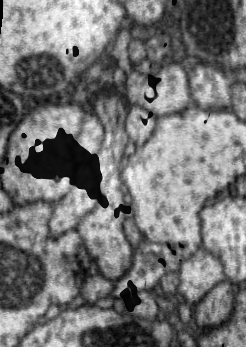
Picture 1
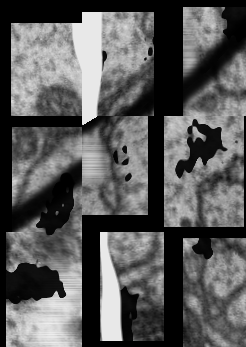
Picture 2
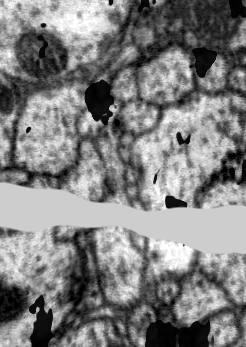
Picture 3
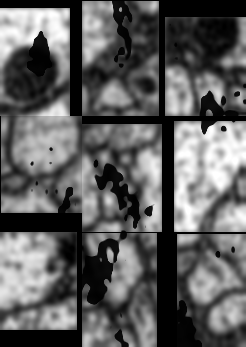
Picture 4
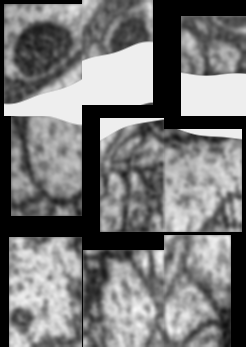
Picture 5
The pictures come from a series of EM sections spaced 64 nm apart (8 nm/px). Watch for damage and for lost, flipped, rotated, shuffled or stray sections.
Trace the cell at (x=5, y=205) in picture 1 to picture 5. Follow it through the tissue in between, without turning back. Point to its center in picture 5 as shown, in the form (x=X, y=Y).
(x=40, y=211)

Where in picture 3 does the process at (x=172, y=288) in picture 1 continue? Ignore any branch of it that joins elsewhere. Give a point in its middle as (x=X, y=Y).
(x=168, y=288)

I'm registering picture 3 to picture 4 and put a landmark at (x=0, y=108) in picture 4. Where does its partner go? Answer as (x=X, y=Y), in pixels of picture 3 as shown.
(x=14, y=80)

